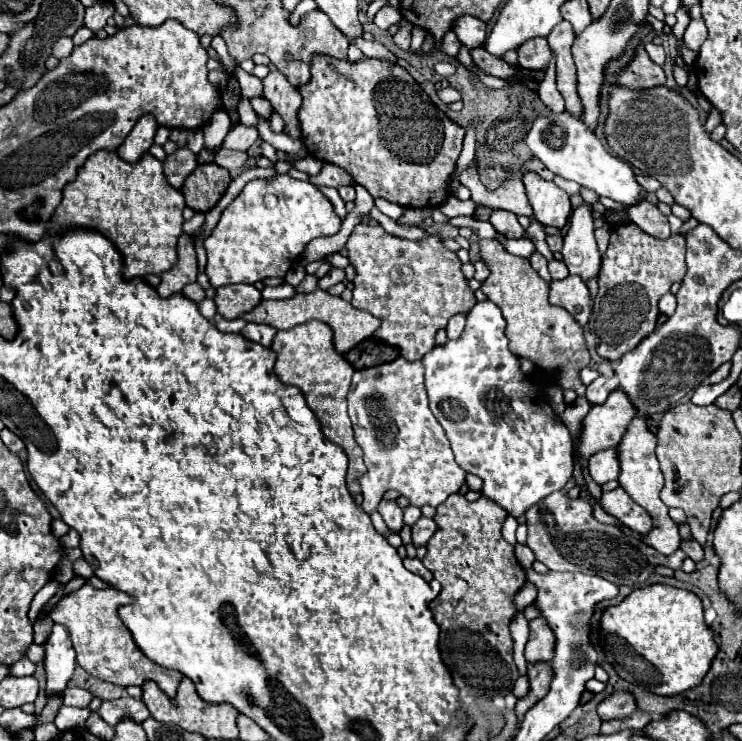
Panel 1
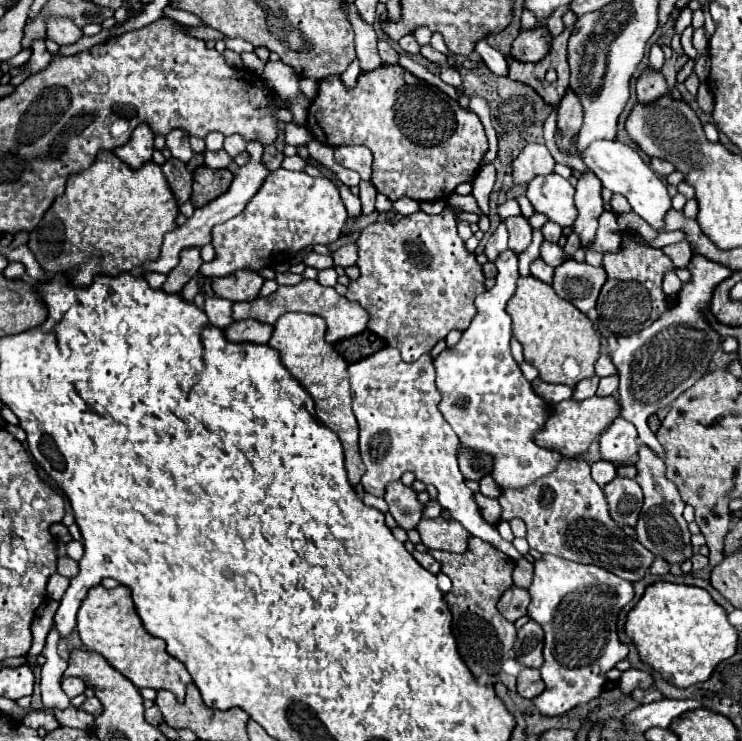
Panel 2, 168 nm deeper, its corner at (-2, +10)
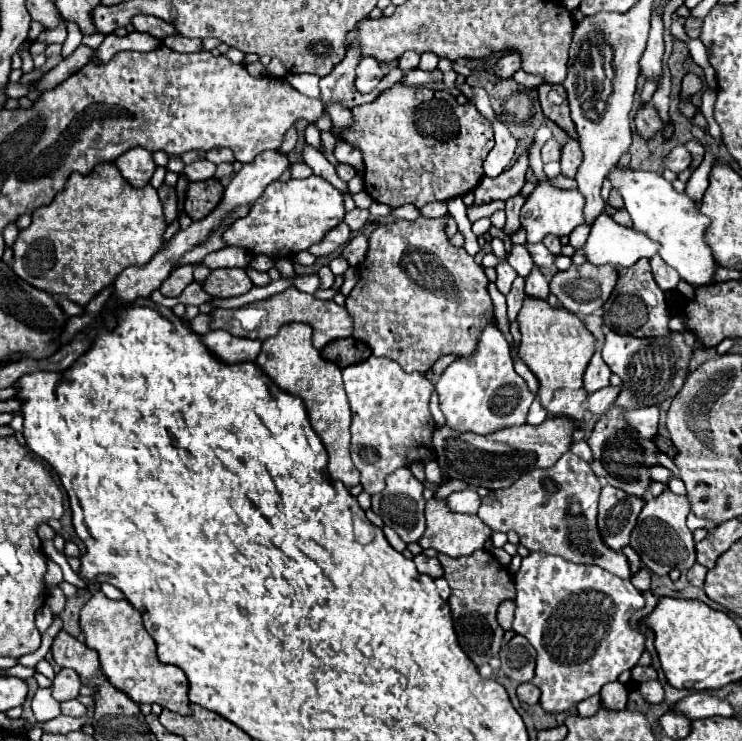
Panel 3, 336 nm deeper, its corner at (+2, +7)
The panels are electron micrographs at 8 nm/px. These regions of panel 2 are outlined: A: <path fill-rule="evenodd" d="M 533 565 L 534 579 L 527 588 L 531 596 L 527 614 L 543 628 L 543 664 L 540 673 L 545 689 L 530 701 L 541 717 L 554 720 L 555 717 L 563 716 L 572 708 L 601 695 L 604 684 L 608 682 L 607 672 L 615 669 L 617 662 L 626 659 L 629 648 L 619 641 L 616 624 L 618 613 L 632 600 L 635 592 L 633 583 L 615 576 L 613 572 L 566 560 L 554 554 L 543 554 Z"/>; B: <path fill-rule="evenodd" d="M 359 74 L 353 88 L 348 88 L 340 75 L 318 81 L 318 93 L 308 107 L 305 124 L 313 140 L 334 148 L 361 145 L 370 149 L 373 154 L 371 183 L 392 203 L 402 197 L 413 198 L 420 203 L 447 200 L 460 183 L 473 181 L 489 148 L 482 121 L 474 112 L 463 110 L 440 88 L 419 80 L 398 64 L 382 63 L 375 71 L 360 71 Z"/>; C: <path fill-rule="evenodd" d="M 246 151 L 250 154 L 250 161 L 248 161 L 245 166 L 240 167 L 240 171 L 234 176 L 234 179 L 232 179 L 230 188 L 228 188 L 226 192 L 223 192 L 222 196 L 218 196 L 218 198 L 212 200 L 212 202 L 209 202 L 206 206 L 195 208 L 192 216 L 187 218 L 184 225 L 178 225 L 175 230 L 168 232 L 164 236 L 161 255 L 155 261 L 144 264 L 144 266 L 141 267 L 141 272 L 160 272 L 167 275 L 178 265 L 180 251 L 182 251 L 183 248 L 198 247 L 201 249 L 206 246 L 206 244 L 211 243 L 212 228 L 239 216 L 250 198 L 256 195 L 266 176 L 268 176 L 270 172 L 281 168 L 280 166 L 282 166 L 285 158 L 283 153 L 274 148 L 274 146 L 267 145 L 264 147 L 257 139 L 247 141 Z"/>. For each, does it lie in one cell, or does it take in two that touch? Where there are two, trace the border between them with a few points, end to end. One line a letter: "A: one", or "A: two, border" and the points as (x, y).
A: one
B: one
C: two, border (264, 147), (261, 153), (261, 161), (269, 172)

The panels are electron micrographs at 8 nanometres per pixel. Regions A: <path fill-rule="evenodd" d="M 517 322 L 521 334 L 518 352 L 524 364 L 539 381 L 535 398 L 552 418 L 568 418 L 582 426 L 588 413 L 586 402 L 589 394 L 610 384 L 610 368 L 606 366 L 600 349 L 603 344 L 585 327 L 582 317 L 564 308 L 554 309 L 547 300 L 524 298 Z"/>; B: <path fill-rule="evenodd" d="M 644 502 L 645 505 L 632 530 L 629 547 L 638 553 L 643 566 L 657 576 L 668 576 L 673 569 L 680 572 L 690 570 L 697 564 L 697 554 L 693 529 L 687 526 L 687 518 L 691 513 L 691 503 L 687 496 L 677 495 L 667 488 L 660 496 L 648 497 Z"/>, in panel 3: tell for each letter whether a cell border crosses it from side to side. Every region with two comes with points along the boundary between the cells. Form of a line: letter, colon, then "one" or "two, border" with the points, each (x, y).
A: two, border (595, 347), (594, 353), (585, 366), (582, 375), (583, 387), (589, 393)
B: one

